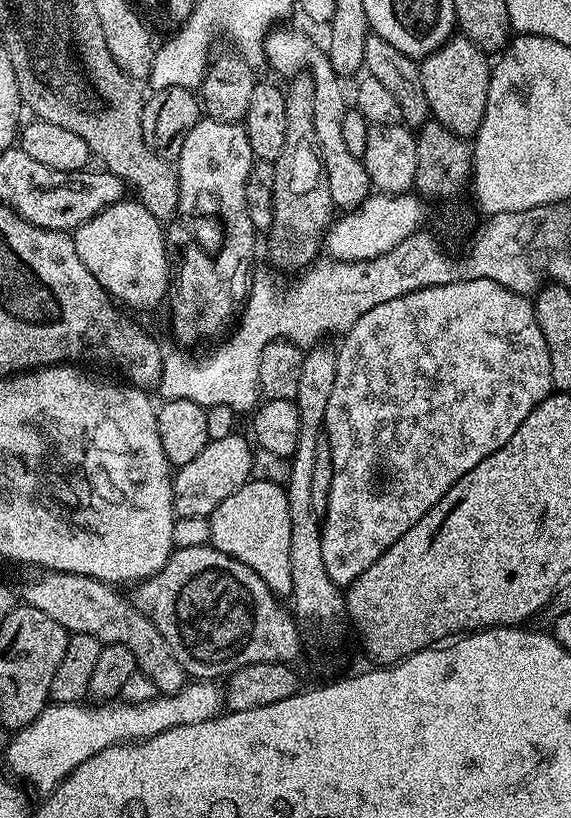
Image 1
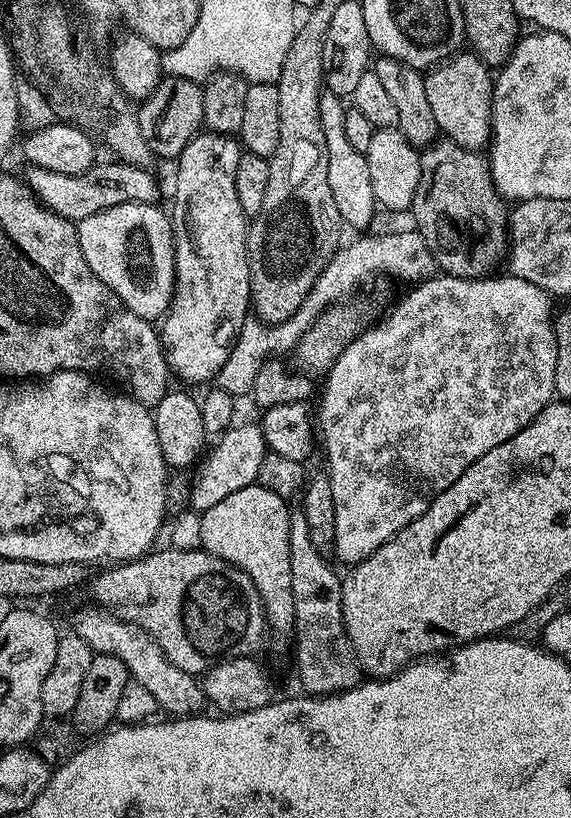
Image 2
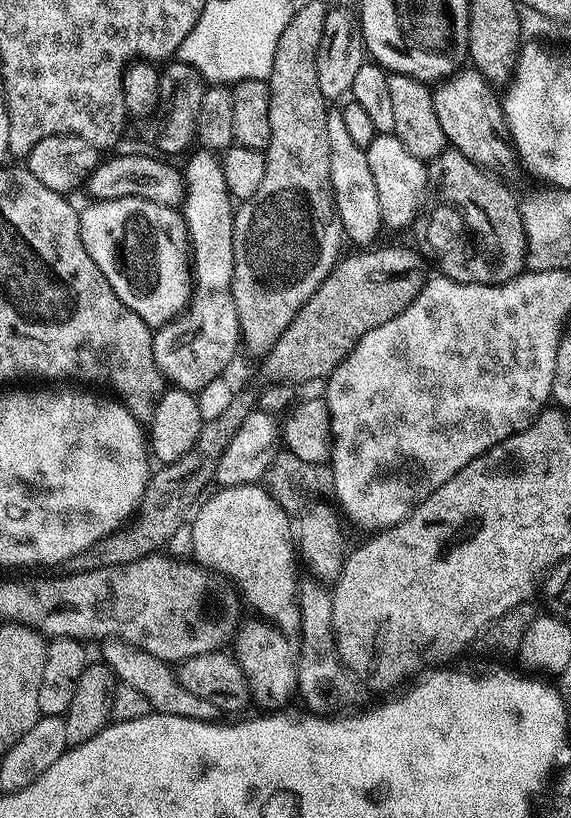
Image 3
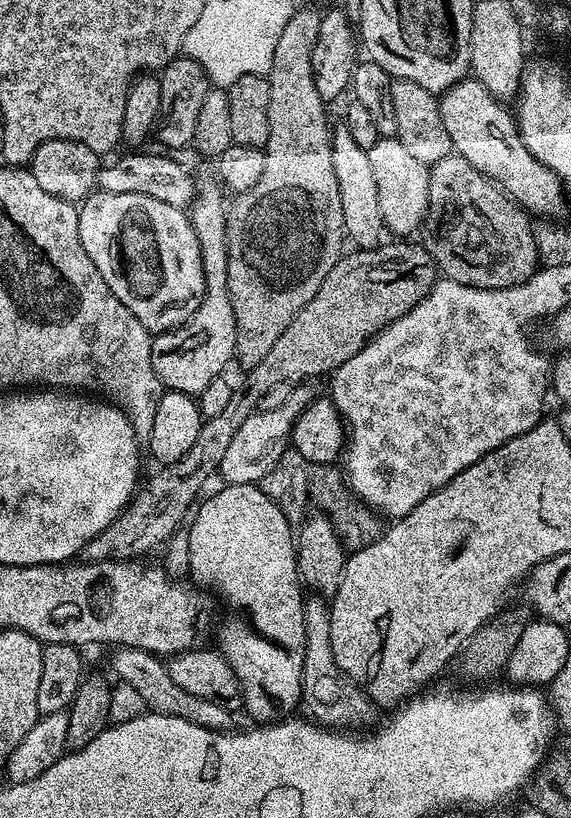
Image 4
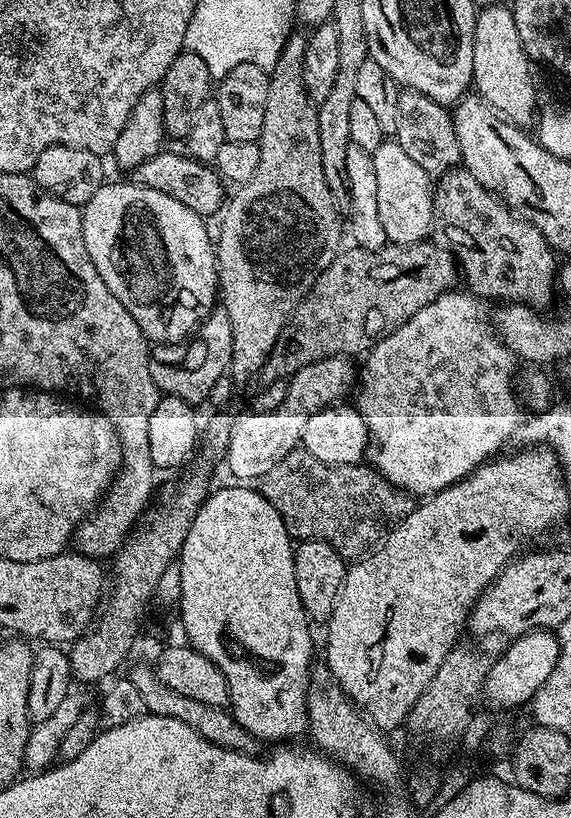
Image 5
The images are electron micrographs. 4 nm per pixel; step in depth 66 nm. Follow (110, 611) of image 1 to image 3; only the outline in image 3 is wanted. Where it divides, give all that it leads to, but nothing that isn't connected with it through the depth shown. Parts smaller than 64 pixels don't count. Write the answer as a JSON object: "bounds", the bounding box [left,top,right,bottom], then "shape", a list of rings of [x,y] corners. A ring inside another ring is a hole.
{"bounds":[99,638,217,722],"shape":[[[108,638],[101,644],[104,645],[100,648],[99,659],[108,664],[110,670],[114,670],[119,683],[134,686],[134,690],[145,695],[146,702],[150,702],[153,712],[209,722],[217,719],[216,708],[210,706],[210,702],[198,698],[198,694],[190,694],[190,690],[186,690],[186,686],[182,684],[179,675],[174,671],[173,665],[167,660],[154,658],[154,654],[146,654],[146,650],[119,638]]]}

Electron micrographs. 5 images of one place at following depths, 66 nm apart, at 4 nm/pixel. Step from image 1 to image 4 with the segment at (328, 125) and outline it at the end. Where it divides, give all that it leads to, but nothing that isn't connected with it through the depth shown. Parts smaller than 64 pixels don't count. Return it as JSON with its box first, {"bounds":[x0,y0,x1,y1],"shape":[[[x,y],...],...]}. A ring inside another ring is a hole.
{"bounds":[331,122,386,250],"shape":[[[342,122],[331,129],[332,133],[332,161],[334,174],[338,178],[338,198],[342,202],[342,222],[344,235],[352,240],[357,249],[367,250],[380,247],[386,236],[386,229],[382,222],[382,210],[378,206],[378,182],[374,182],[374,173],[370,167],[368,152],[354,142],[350,130]]]}

